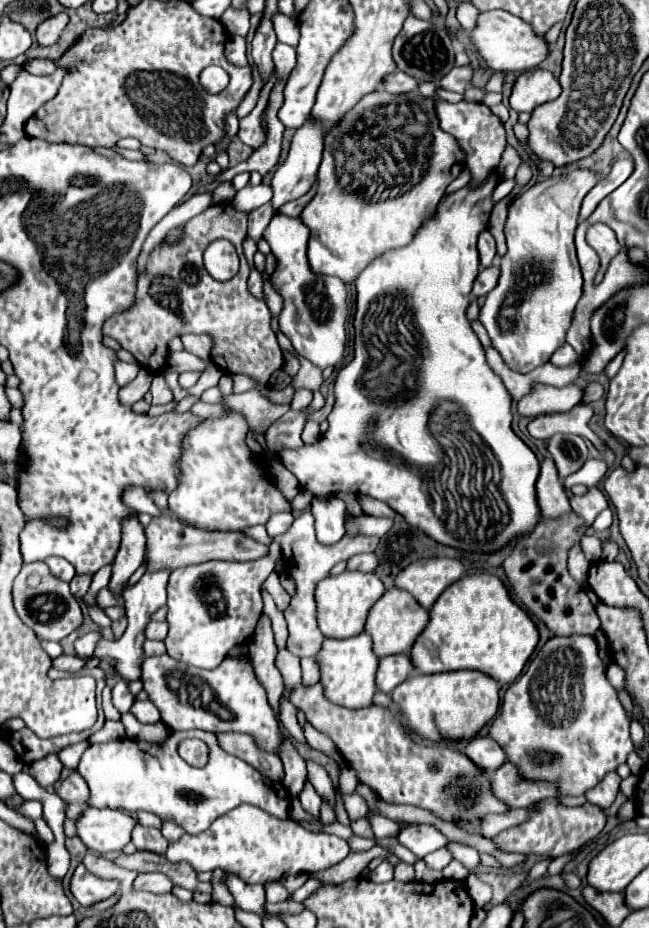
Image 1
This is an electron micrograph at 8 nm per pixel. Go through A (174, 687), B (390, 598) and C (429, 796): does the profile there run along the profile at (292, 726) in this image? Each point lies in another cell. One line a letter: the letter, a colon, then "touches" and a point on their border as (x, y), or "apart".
A: touches (281, 726)
B: apart
C: touches (294, 704)

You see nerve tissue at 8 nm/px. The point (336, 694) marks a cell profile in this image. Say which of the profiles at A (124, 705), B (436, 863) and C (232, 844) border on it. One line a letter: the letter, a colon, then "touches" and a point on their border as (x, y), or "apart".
A: apart
B: apart
C: apart

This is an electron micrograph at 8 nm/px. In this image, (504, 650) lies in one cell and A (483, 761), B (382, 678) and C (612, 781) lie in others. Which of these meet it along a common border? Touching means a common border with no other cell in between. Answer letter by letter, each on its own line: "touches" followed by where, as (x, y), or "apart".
A: apart
B: touches (410, 661)
C: apart

